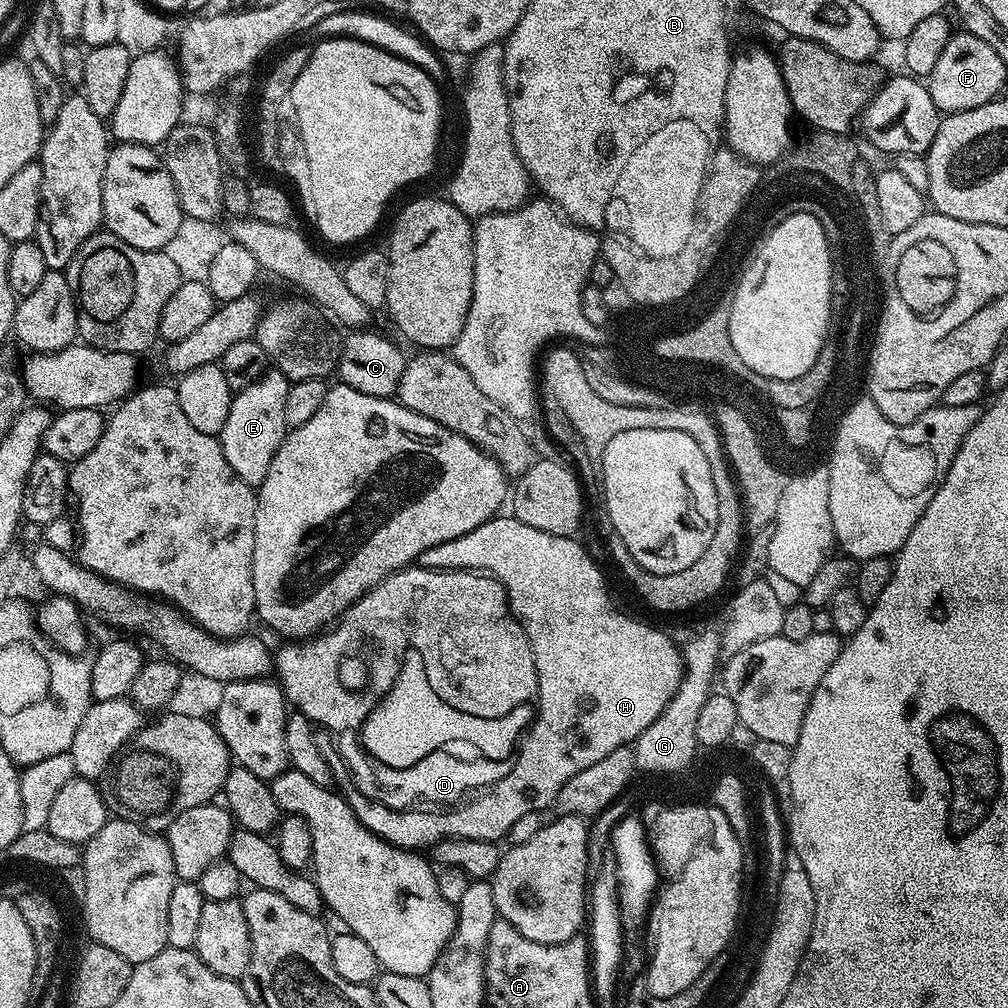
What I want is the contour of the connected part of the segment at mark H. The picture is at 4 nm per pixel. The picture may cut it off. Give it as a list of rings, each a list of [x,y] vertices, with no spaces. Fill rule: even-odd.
[[[497,514],[491,520],[482,522],[482,526],[470,530],[470,534],[462,534],[462,538],[454,538],[450,542],[441,542],[439,546],[430,546],[430,550],[422,550],[422,554],[418,554],[415,567],[426,570],[459,568],[469,572],[482,572],[495,578],[504,587],[504,591],[508,593],[508,604],[512,607],[512,615],[520,621],[520,625],[524,627],[526,638],[530,642],[530,650],[534,654],[540,687],[544,688],[544,708],[540,708],[540,724],[536,724],[536,732],[532,732],[532,736],[528,736],[528,744],[524,744],[524,756],[520,756],[520,765],[506,780],[508,790],[516,790],[516,794],[508,796],[506,798],[508,804],[502,806],[500,810],[496,810],[486,822],[480,822],[478,828],[472,828],[472,830],[462,828],[460,832],[454,832],[454,834],[450,832],[450,840],[503,841],[508,835],[510,826],[514,826],[514,822],[518,822],[518,818],[522,818],[522,814],[543,813],[544,807],[547,804],[549,807],[555,801],[558,790],[562,790],[562,786],[566,782],[570,782],[570,778],[574,778],[574,774],[582,774],[582,770],[586,770],[586,766],[594,766],[594,762],[606,758],[606,754],[610,754],[610,750],[618,750],[635,742],[642,734],[642,730],[646,730],[646,726],[650,726],[650,722],[654,722],[658,718],[658,714],[662,714],[662,710],[666,710],[670,698],[674,698],[680,681],[684,679],[684,658],[678,644],[676,648],[675,642],[666,633],[659,632],[658,629],[651,628],[650,625],[643,624],[640,620],[631,620],[626,613],[619,612],[612,605],[599,566],[592,561],[591,554],[578,541],[579,539],[571,536],[555,536],[554,534],[546,534],[542,530],[534,530],[534,526],[526,526],[511,514]]]

